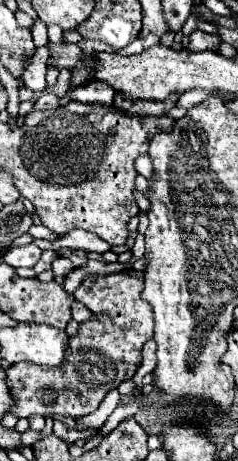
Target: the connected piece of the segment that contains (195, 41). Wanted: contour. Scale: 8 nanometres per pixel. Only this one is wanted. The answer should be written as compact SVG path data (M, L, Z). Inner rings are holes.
M194 30L192 34L190 34L190 44L186 46L186 50L192 50L192 52L200 52L200 50L216 50L216 42L218 42L220 38L216 38L216 36L210 36L210 34L206 34L206 32L202 32L202 30Z

